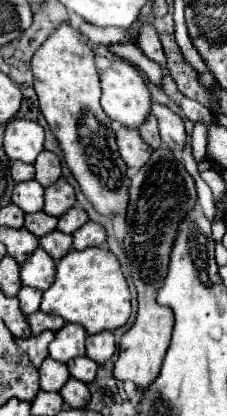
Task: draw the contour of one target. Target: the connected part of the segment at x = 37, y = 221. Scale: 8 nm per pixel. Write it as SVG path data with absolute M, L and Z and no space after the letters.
M43 211L29 213L25 217L25 229L31 231L35 237L43 237L43 235L55 231L55 227L57 227L57 217L51 217L51 215L43 213Z

